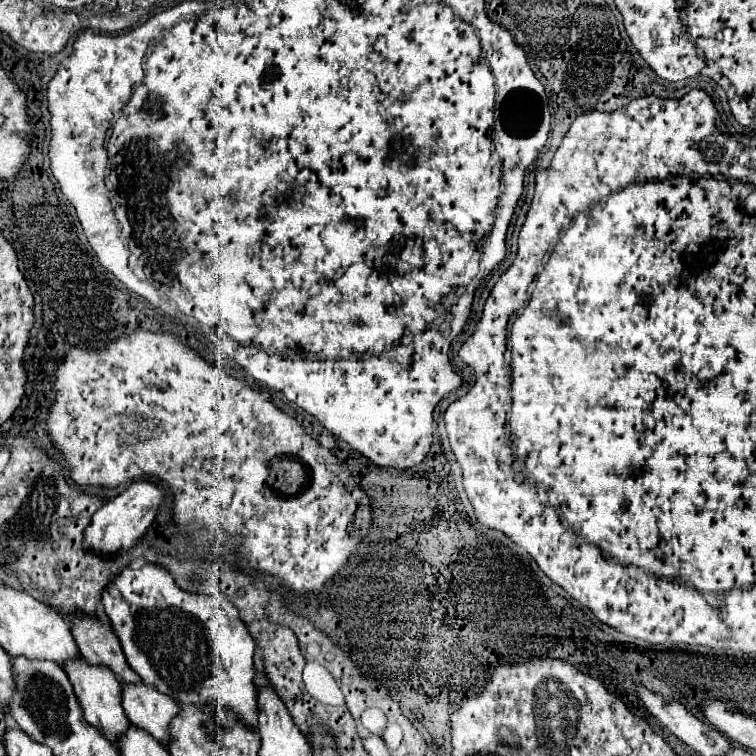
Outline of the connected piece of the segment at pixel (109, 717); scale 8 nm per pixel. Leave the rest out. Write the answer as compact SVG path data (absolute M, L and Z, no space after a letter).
M84 657L80 659L72 659L72 663L68 663L68 667L64 667L70 683L74 685L74 693L80 701L80 707L84 709L84 719L94 725L96 729L100 729L104 733L104 737L112 743L118 741L118 737L124 733L124 729L128 727L128 717L122 709L122 691L120 691L120 681L116 679L116 675L112 675L112 671L108 671L108 667L96 667L84 661Z

